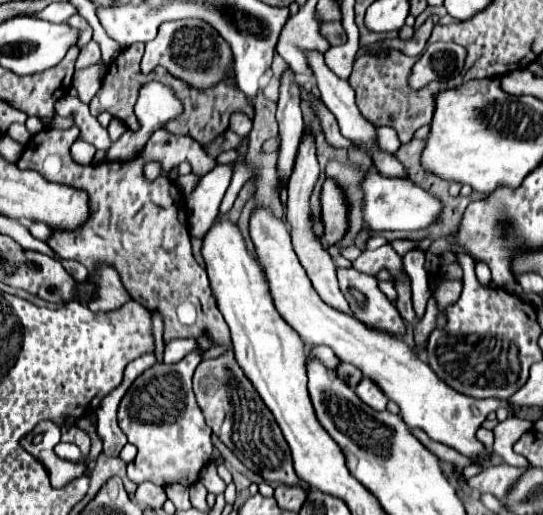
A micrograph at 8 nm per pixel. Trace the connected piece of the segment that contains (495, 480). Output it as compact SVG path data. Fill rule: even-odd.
M511 465L487 467L479 475L467 479L469 487L475 493L493 493L497 499L505 499L507 489L525 473L525 469L515 469Z

